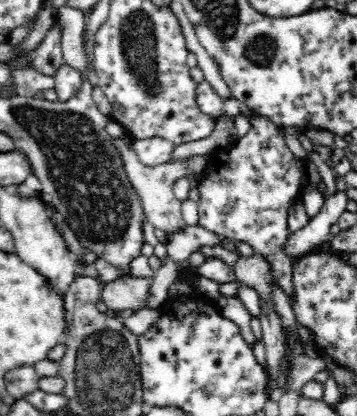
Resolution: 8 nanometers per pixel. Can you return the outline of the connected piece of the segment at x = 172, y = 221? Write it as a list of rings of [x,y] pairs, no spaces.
[[[116,139],[117,147],[122,155],[123,165],[126,174],[136,189],[139,199],[145,212],[147,222],[150,222],[154,228],[163,230],[166,234],[180,232],[187,224],[184,222],[181,213],[181,204],[173,193],[172,184],[178,178],[186,177],[190,173],[201,174],[206,168],[207,156],[198,155],[188,156],[188,158],[178,158],[178,160],[170,160],[168,162],[158,164],[158,166],[148,166],[140,162],[136,151],[128,149],[124,139]]]

